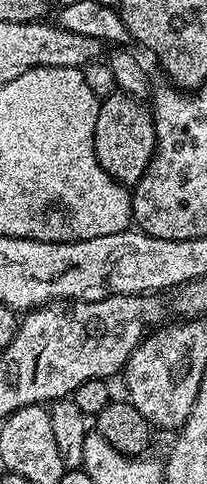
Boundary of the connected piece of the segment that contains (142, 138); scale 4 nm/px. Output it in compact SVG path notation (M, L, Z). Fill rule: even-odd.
M118 90L104 97L97 105L95 154L99 158L99 166L107 170L113 180L126 186L139 182L157 148L152 111L141 104L144 103L138 97Z

